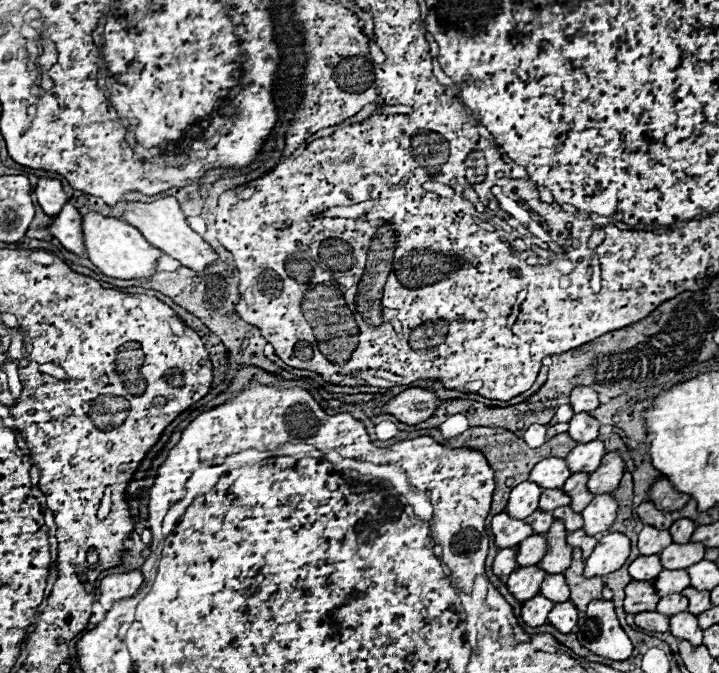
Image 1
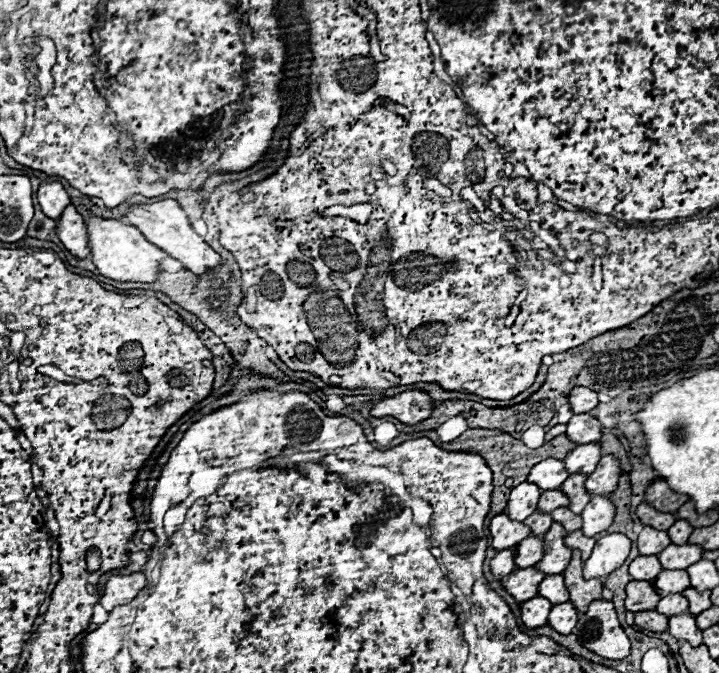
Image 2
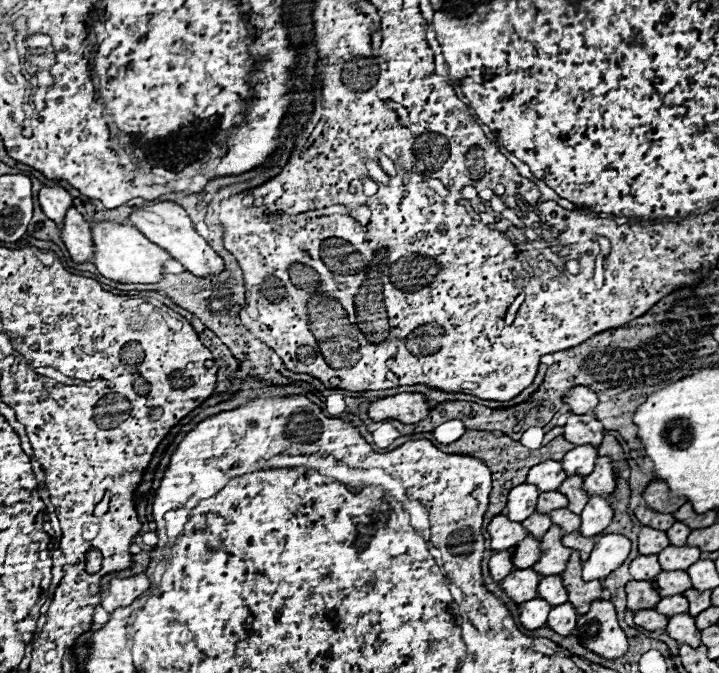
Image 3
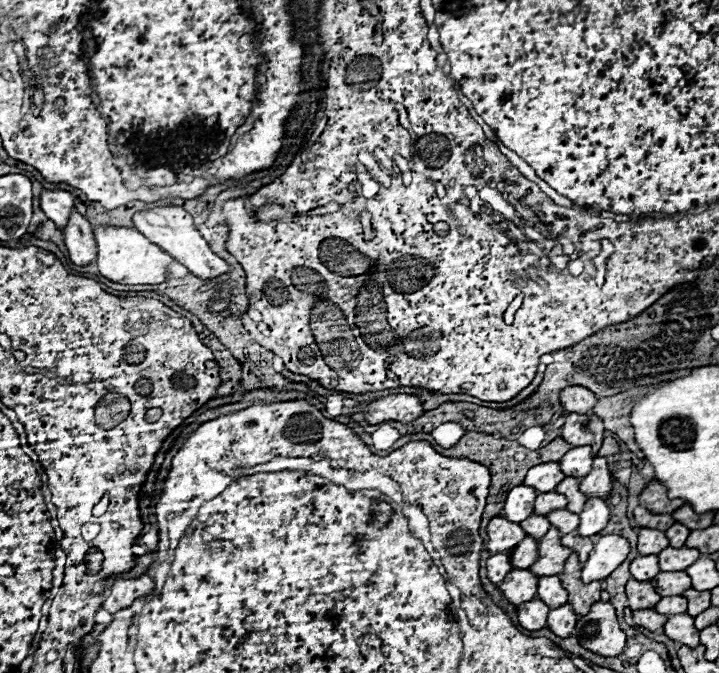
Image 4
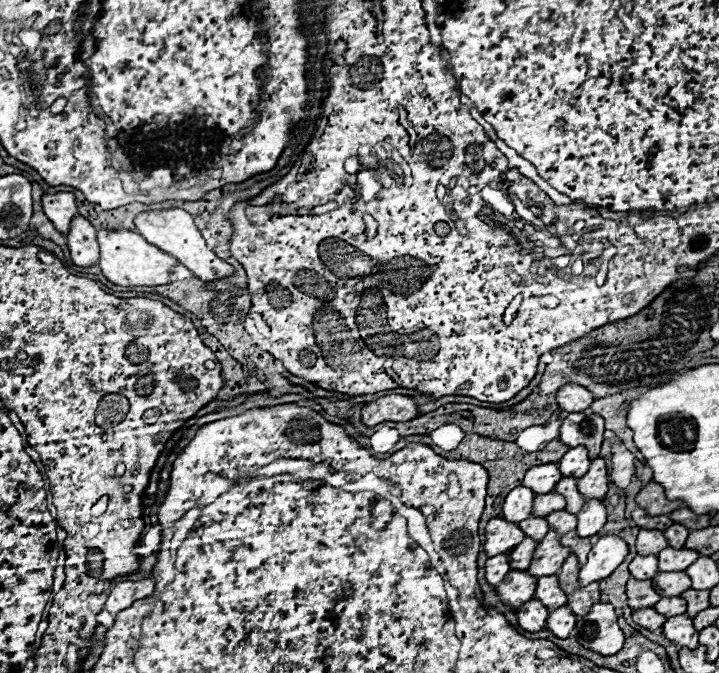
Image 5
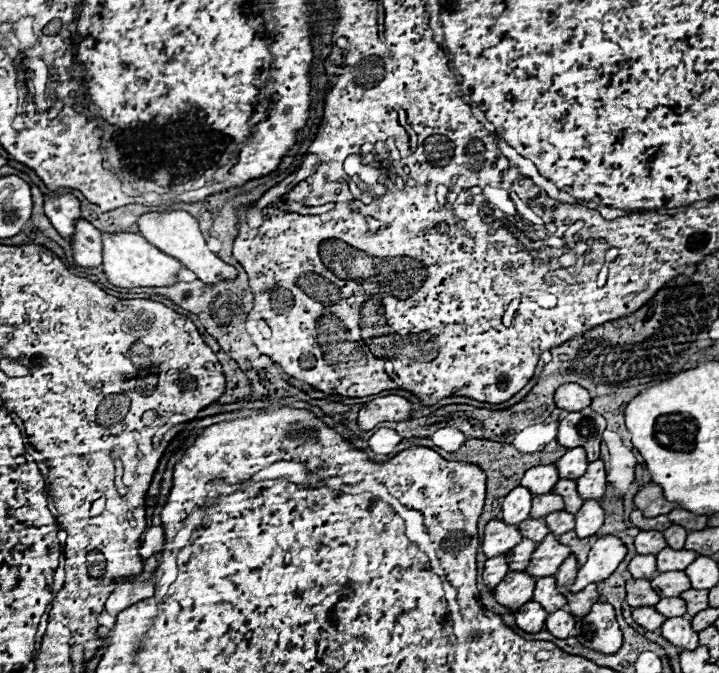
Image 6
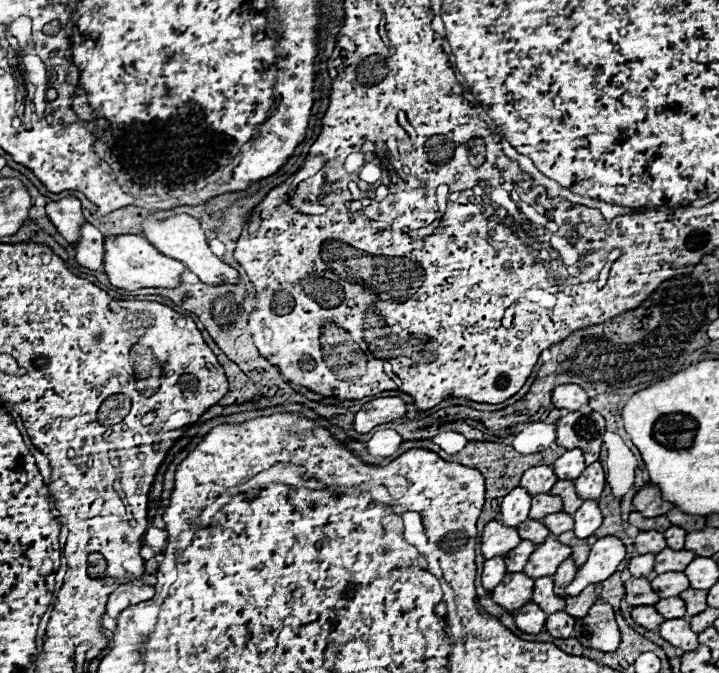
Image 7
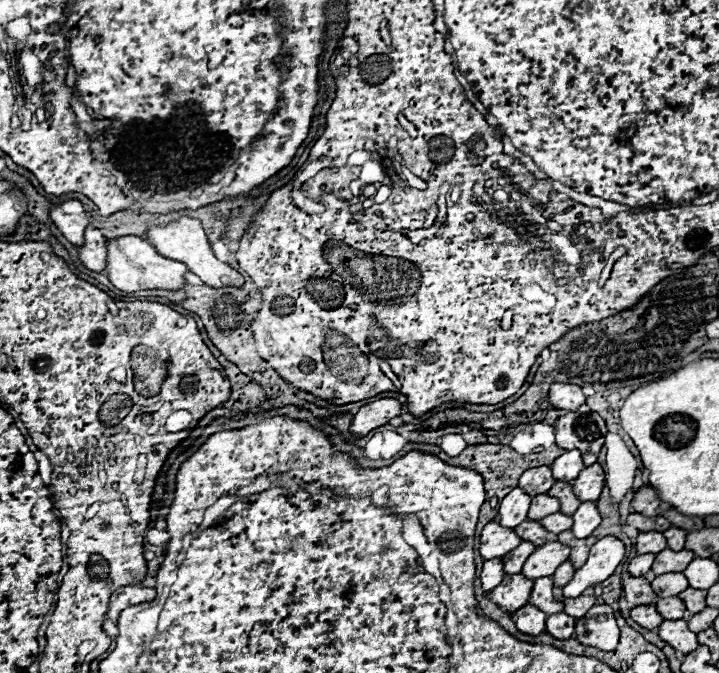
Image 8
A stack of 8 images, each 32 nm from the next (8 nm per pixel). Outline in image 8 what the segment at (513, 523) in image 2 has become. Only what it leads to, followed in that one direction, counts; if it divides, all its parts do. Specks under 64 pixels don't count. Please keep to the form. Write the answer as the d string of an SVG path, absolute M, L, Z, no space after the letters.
M488 522L480 536L480 554L484 560L502 558L508 550L514 550L520 544L518 534L512 528L504 528L496 522Z

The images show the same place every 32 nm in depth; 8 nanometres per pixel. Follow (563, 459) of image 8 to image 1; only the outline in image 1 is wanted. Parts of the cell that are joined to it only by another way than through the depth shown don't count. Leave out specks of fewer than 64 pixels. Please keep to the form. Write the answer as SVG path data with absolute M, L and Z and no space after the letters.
M596 438L592 442L578 444L576 448L572 448L570 454L566 456L566 462L572 472L592 472L596 470L596 466L600 466L604 454L606 454L604 442Z

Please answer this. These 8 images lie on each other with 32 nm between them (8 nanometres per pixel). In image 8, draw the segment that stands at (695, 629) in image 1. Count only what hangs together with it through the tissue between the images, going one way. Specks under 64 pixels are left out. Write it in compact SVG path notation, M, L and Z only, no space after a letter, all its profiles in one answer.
M664 620L658 630L660 630L658 636L664 642L668 642L672 648L680 650L682 654L688 654L700 646L696 640L696 634L688 630L686 620Z

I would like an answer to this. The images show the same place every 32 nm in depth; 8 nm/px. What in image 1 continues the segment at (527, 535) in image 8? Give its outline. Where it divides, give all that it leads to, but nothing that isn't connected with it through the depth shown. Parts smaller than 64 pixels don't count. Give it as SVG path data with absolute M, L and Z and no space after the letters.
M536 510L536 512L532 512L532 514L526 518L526 522L534 528L534 534L544 534L544 532L548 532L554 520L556 520L556 518L552 518L550 512L542 512L542 510Z

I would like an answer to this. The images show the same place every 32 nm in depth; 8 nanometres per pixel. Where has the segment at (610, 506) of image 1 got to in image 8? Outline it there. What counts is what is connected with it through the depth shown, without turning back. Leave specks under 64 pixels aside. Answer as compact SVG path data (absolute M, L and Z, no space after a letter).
M582 502L580 508L574 512L574 526L572 532L576 538L588 538L592 536L592 532L600 526L602 516L596 508L596 502Z

